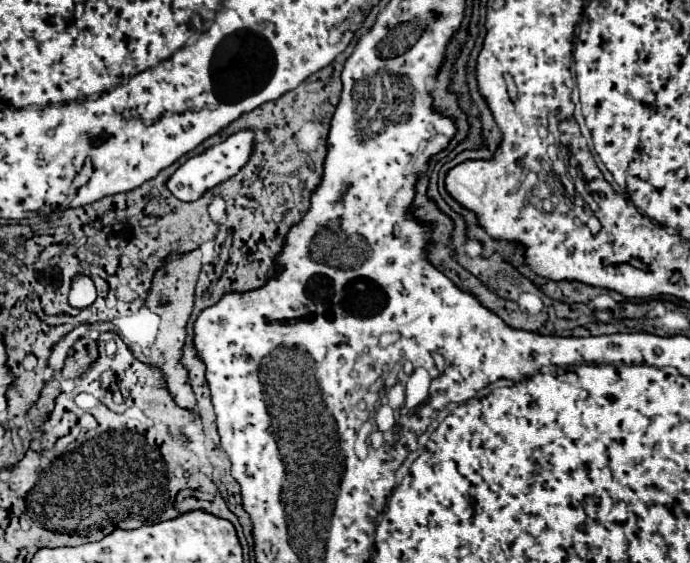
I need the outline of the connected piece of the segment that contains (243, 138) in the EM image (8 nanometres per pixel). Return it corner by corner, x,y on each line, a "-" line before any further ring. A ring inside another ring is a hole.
239,131
231,137
227,137
223,143
213,145
209,149
205,149
203,153
187,159
171,177
169,177
169,191
181,199
181,201
195,201
199,199
207,189
223,183
225,179
233,177
249,159
251,149
255,143
255,133
253,131

